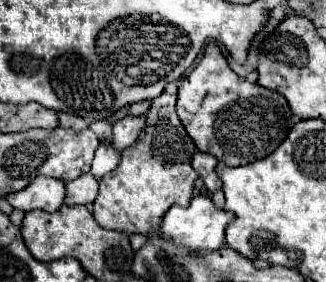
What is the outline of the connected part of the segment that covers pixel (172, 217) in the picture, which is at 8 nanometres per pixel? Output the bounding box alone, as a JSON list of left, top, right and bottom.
[160,194,234,250]

